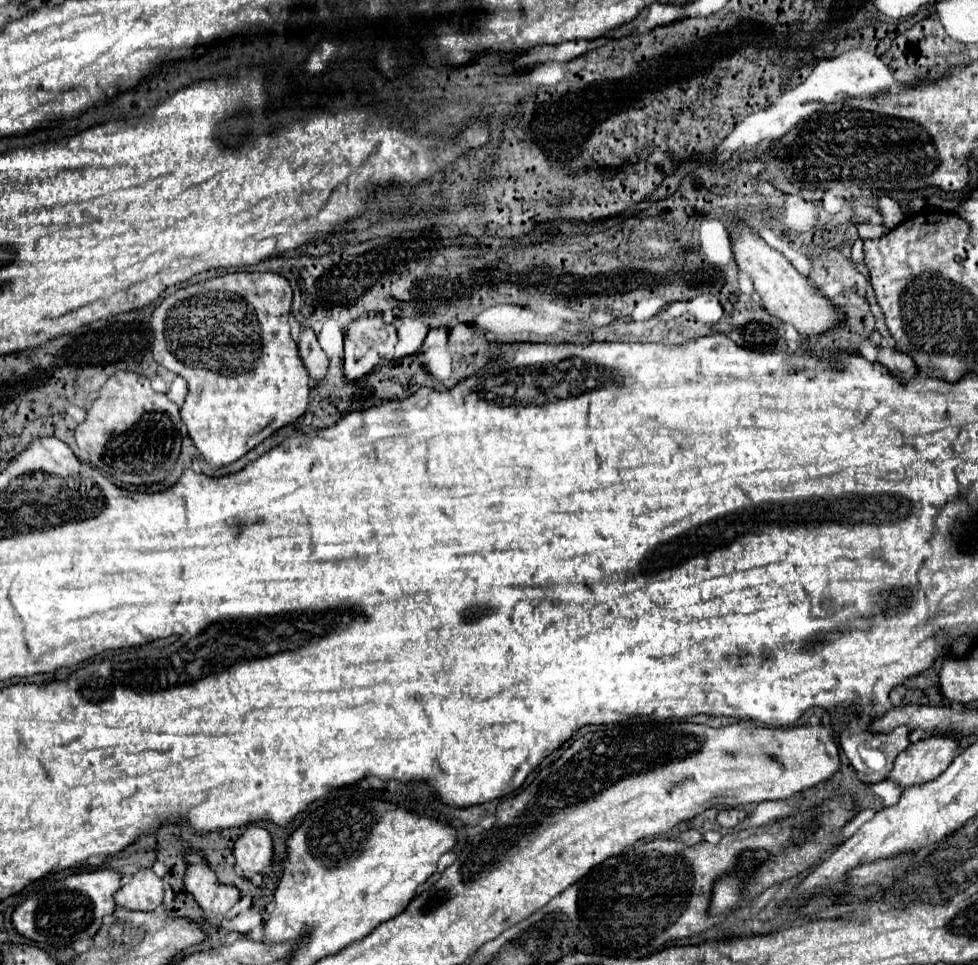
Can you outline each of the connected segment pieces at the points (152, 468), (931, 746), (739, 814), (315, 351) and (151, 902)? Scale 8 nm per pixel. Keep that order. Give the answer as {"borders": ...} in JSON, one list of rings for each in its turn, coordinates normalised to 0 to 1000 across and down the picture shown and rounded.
{"borders":[[[[122,385],[101,402],[101,410],[91,419],[87,435],[77,444],[77,456],[91,470],[97,485],[122,499],[152,504],[175,491],[185,468],[183,421],[169,408],[158,406],[150,392]]],[[[952,763],[931,771],[915,785],[909,808],[917,810],[921,819],[934,812],[946,812],[956,808],[976,785],[979,769],[970,763]]],[[[743,837],[734,841],[732,850],[734,854],[741,858],[748,858],[757,853],[763,846],[760,839]]],[[[310,340],[306,344],[306,367],[308,367],[308,373],[312,375],[316,390],[322,394],[328,394],[334,385],[336,373],[334,373],[334,367],[330,365],[330,361],[326,359],[324,348],[318,340]]],[[[144,899],[120,922],[116,931],[120,939],[130,943],[152,945],[167,933],[167,912],[161,910],[156,902]]]]}

